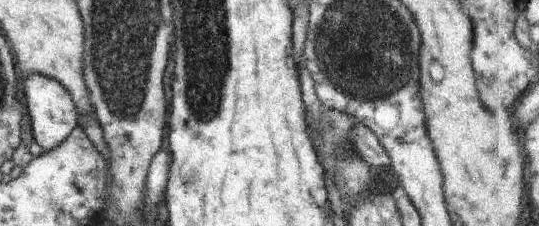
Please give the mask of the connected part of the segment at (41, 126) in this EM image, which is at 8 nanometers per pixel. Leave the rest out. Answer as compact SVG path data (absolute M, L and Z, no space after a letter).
M30 74L30 76L25 76L23 83L24 87L21 90L26 99L24 109L32 122L34 139L40 147L50 152L52 148L57 148L64 143L64 140L67 140L68 136L79 127L76 106L72 102L70 94L66 92L66 88L52 78L46 78L40 74Z

